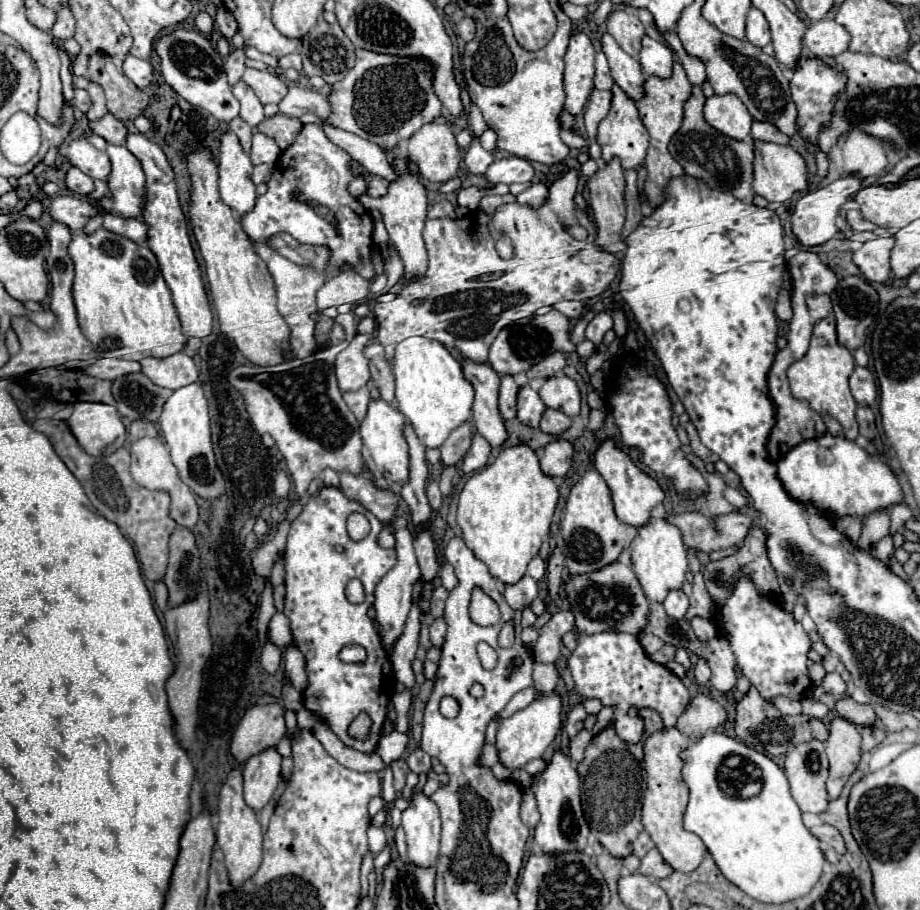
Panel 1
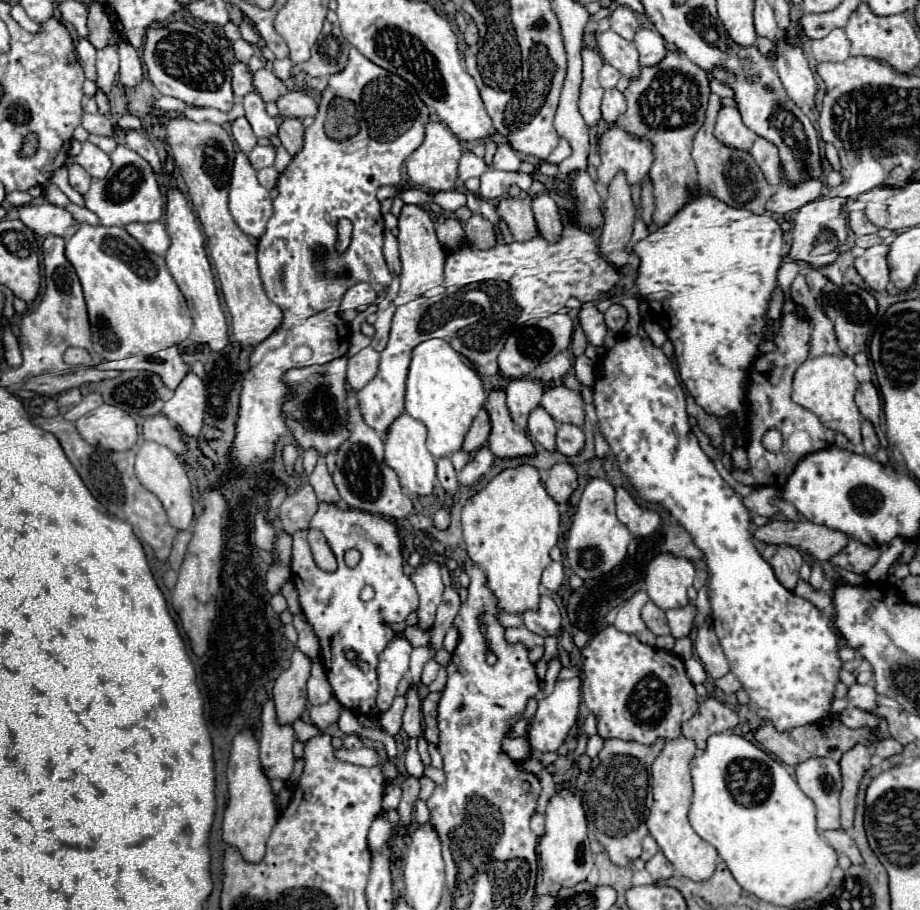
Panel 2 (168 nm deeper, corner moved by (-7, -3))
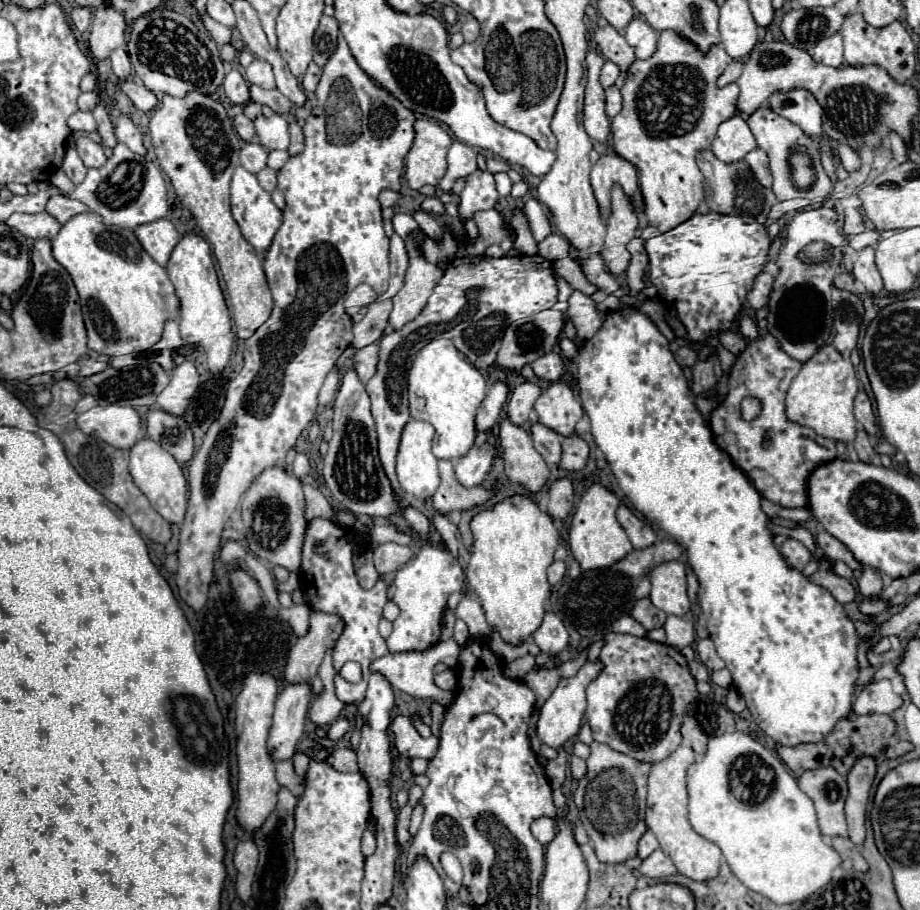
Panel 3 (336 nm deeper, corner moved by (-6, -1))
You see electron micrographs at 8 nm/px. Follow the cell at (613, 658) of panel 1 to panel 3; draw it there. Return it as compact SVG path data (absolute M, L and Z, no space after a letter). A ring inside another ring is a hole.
M606 633L606 645L600 653L600 661L604 663L604 671L588 685L588 725L592 729L594 741L606 743L618 753L624 753L640 763L658 763L666 759L680 745L680 725L686 713L686 707L692 699L698 697L696 681L688 669L686 659L678 649L670 645L650 641L646 637L634 635L618 635Z

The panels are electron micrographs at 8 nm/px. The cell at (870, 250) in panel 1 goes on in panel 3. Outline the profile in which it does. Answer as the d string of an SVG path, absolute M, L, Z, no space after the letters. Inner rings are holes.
M866 247L866 249L858 251L854 267L852 267L852 275L856 281L860 281L866 287L866 291L870 295L878 295L884 289L882 277L874 263L874 247Z

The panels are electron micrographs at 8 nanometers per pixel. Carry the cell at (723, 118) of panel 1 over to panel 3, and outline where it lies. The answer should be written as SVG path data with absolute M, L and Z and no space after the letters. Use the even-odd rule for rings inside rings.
M734 115L718 127L716 139L712 143L712 153L724 163L736 163L744 159L752 149L756 149L756 139L748 123Z

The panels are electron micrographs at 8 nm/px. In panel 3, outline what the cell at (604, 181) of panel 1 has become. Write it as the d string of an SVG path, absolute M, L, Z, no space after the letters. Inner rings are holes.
M620 185L612 187L612 213L606 227L606 241L602 249L602 259L606 269L612 275L620 275L626 271L630 263L630 253L626 251L626 243L636 237L638 219L632 211L628 197L624 195Z

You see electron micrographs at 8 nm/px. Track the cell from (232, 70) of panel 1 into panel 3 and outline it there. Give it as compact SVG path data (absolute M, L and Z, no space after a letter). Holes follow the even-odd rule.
M232 69L226 79L224 79L224 91L226 91L226 97L234 103L234 105L244 105L248 99L250 99L250 93L248 93L248 83L246 79L242 77L240 71Z

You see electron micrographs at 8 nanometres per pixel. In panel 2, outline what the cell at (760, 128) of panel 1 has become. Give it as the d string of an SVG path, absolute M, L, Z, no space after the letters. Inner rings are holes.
M759 137L751 147L751 155L757 161L757 165L761 167L769 185L777 187L781 183L781 159L779 159L779 151L777 151L775 143Z

